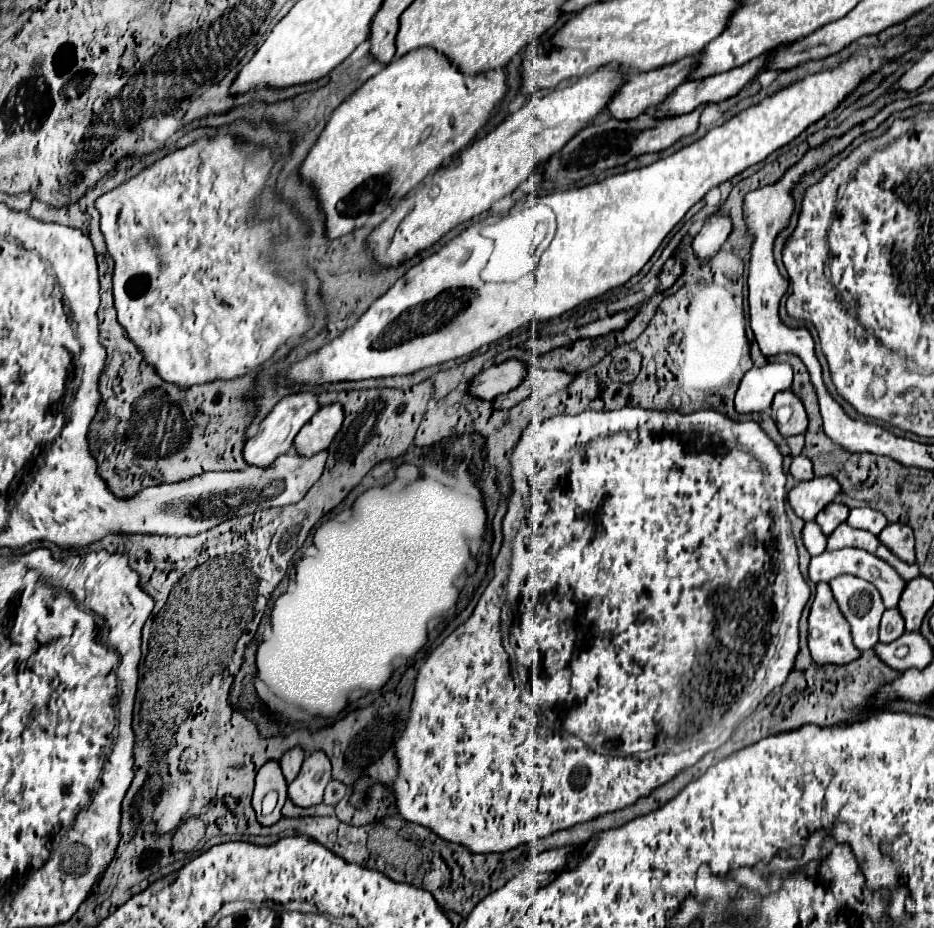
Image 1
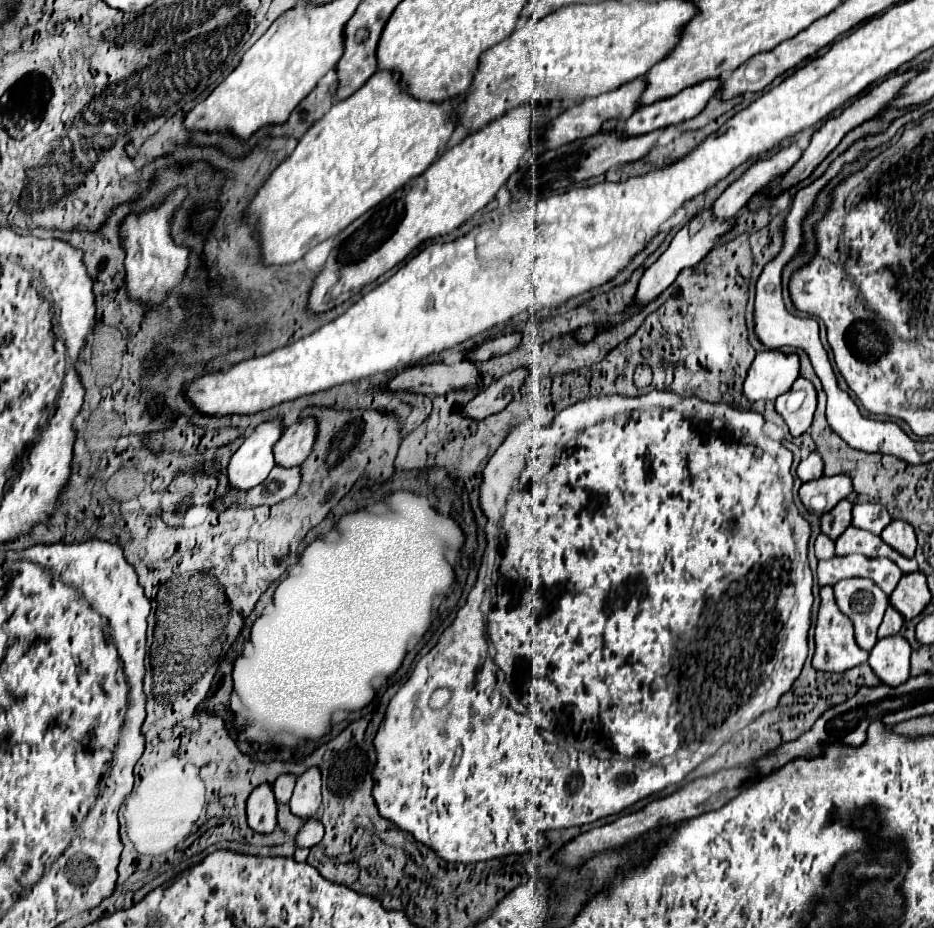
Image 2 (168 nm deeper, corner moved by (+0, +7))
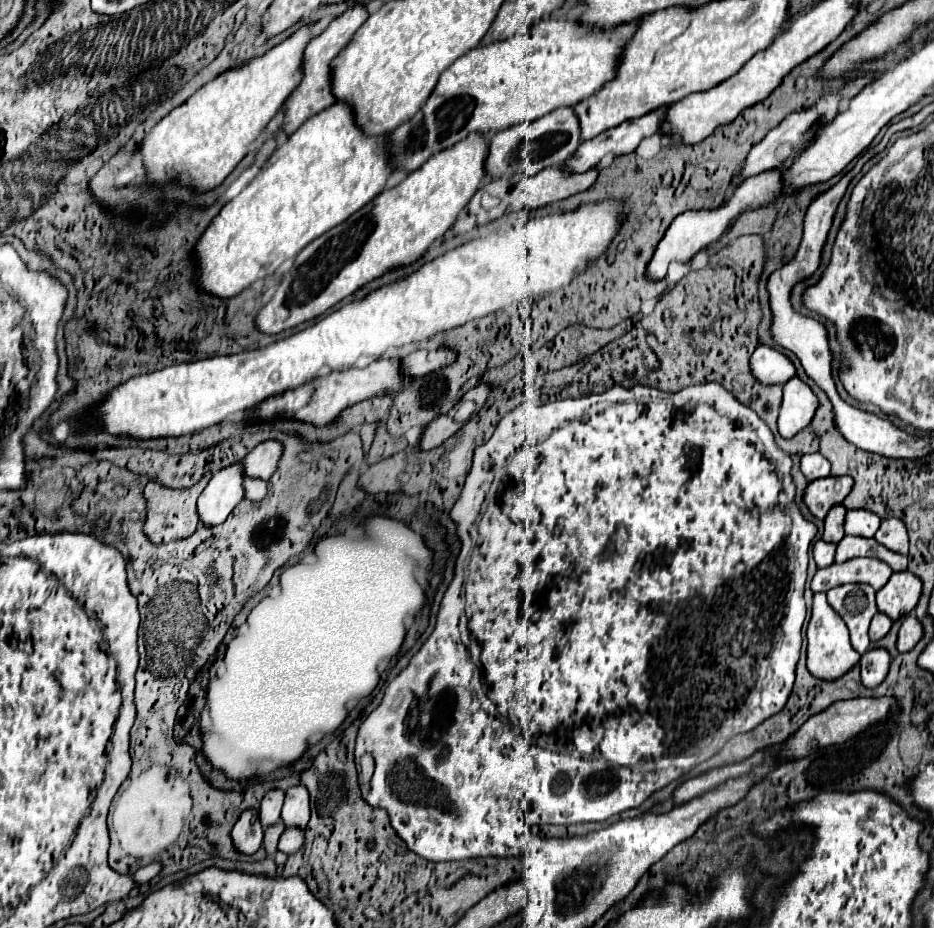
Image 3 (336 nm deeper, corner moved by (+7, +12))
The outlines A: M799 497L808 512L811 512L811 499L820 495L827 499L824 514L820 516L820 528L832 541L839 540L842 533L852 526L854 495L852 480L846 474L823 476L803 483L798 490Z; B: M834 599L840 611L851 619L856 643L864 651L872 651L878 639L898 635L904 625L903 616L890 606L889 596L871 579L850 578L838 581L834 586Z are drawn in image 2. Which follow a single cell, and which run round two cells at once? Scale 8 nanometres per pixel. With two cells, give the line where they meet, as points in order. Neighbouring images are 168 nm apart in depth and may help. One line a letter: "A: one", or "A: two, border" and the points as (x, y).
A: two, border (850, 499), (841, 499), (825, 513)
B: two, border (890, 606), (884, 611), (883, 618), (878, 626), (878, 638)

